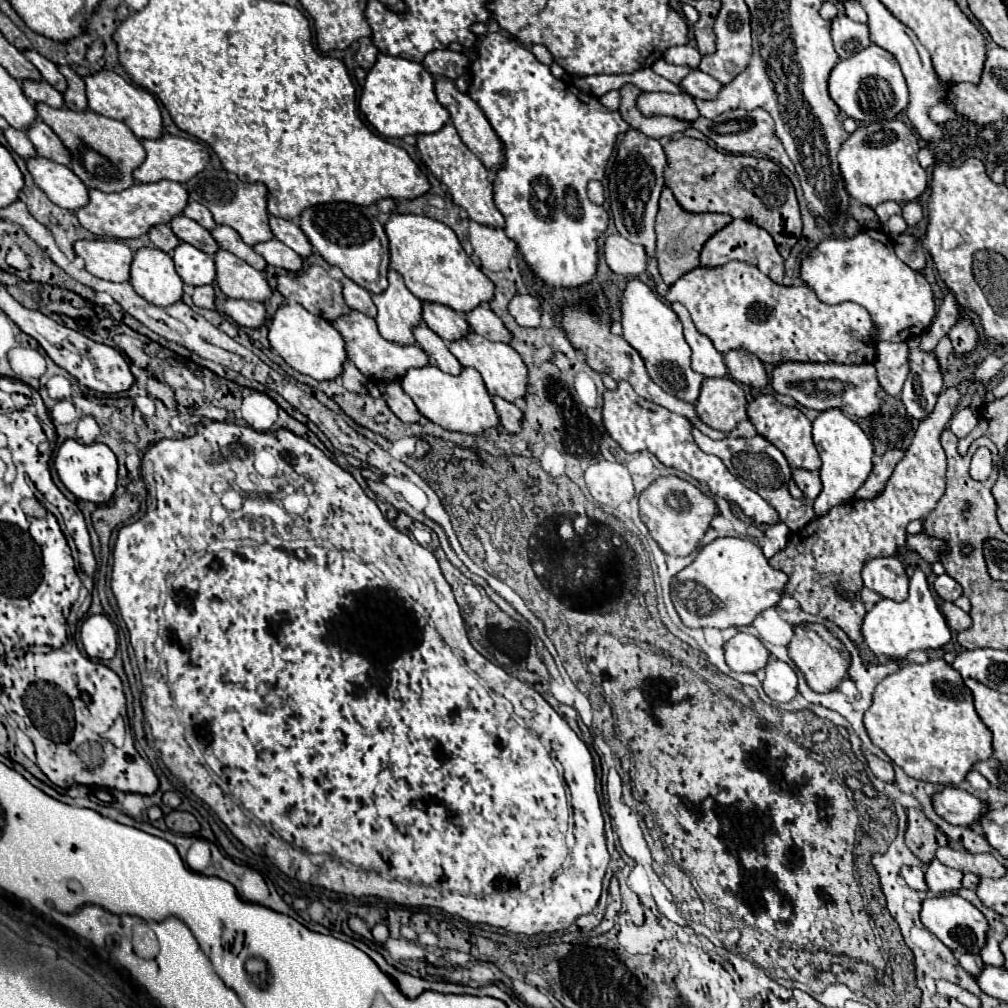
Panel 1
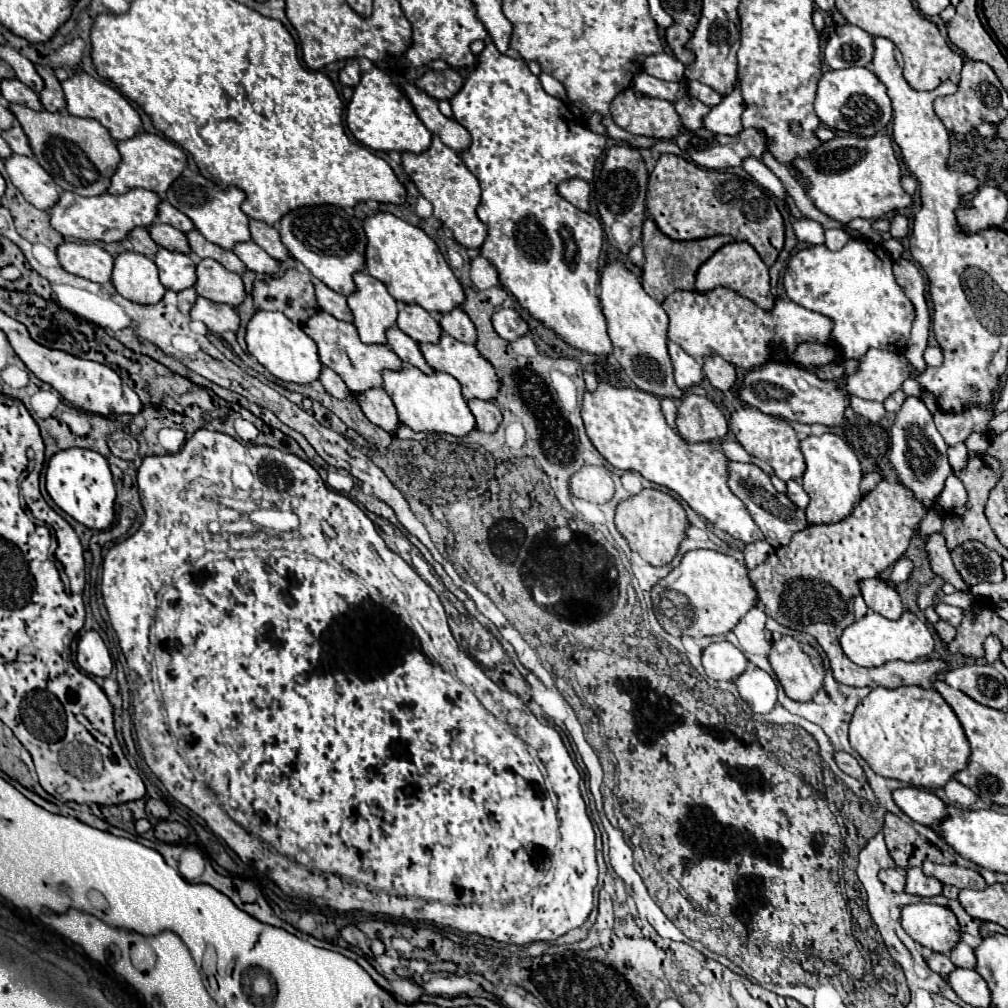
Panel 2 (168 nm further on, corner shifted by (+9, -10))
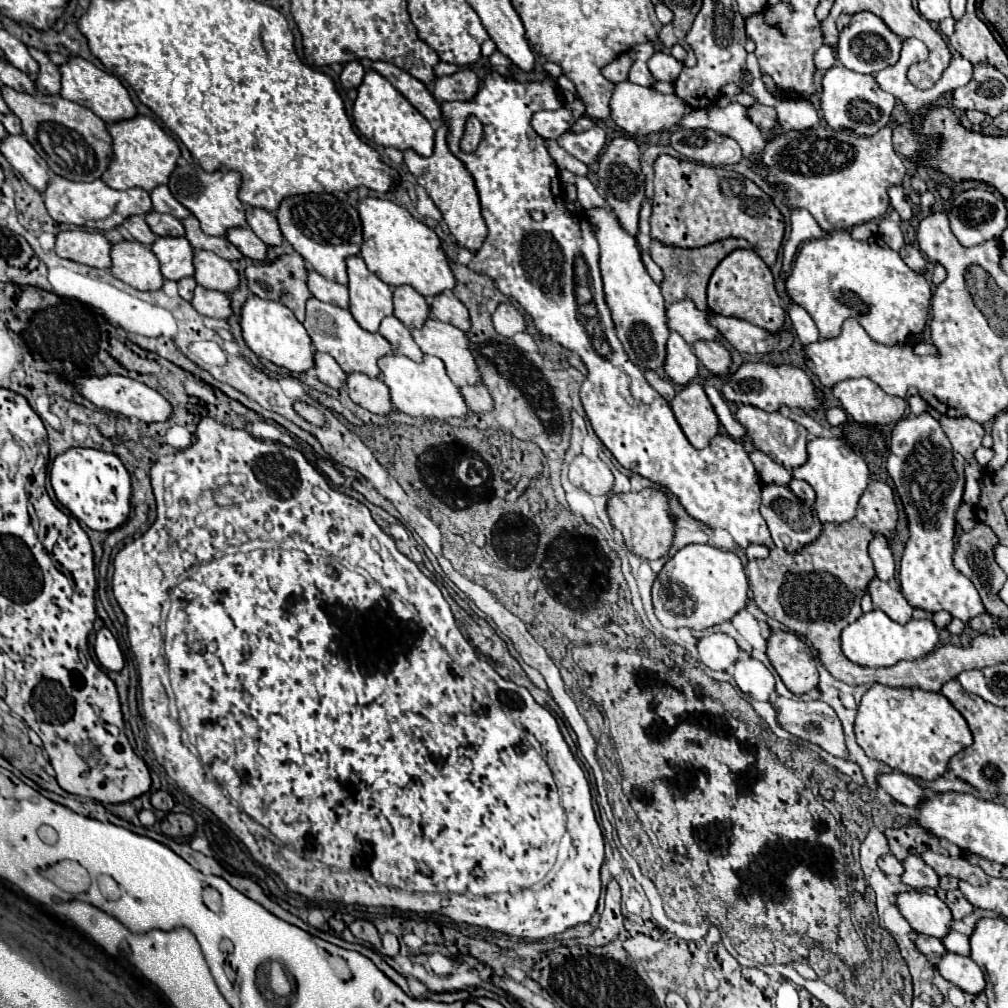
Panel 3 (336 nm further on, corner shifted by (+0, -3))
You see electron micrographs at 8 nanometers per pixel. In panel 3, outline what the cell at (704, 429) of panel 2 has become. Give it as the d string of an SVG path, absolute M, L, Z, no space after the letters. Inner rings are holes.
M688 383L672 401L670 409L684 431L686 439L696 447L704 449L710 439L718 433L720 421L714 413L714 407L710 405L702 385L698 383Z

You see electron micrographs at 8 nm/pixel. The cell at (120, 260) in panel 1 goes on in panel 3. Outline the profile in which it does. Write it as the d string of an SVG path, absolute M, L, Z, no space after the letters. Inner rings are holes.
M68 229L56 235L54 251L58 257L72 259L82 265L96 269L108 269L110 263L110 241L98 231Z

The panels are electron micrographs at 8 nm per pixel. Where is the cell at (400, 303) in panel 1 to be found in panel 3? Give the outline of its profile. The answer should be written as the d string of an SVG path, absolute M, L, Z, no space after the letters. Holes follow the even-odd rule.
M346 257L348 265L348 291L350 313L356 323L366 331L378 331L384 317L392 315L392 289L368 271L366 263L358 257Z

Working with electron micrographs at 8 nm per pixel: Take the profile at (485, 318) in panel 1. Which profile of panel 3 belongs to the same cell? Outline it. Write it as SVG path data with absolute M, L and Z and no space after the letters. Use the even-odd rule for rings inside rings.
M442 291L440 295L428 299L428 303L430 303L430 315L432 317L436 315L436 319L450 323L462 331L466 331L466 327L470 327L468 309L450 291Z

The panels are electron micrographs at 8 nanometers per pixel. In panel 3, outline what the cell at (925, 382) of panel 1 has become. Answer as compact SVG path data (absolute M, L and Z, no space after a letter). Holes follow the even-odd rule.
M922 413L920 417L906 417L896 423L890 439L890 455L888 455L888 475L894 481L894 487L902 499L906 519L908 519L908 531L910 537L904 547L904 555L900 561L900 591L908 599L912 607L920 607L924 611L936 613L936 611L948 611L952 617L958 617L960 621L968 623L972 617L986 613L982 607L980 595L972 581L964 577L952 563L954 555L954 531L956 531L956 513L962 505L964 495L964 459L956 453L942 431L940 423L930 417L928 413Z

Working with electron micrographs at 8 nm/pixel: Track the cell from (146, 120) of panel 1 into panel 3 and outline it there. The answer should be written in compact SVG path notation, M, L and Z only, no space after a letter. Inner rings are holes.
M70 57L64 65L60 65L62 75L62 89L60 97L74 101L82 107L88 107L92 113L96 113L106 123L116 123L122 119L132 119L136 115L136 107L124 89L124 85L118 81L118 77L98 69L94 63L82 59L82 57Z

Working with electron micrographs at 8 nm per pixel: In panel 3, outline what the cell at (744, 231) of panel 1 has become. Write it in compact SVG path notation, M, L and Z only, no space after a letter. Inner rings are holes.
M736 249L732 251L712 273L708 283L708 307L716 315L744 319L768 333L778 333L784 325L784 309L780 307L780 297L774 289L774 277L768 265L752 251Z

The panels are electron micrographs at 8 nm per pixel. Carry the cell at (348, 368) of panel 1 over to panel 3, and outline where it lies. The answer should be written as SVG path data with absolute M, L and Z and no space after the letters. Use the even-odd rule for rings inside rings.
M318 351L314 353L314 371L316 371L316 377L328 387L340 389L346 385L346 373L326 353L318 353Z

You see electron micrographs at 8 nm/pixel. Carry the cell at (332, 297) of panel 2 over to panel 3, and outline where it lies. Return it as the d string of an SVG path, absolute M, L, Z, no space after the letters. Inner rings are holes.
M308 267L308 289L312 293L312 297L324 301L324 303L334 303L338 307L348 307L348 291L346 285L328 281L326 277L322 277L320 273L316 273L312 267Z

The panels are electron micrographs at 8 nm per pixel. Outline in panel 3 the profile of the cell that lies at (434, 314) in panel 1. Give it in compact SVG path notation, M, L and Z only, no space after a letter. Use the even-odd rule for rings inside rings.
M400 285L392 291L394 317L398 317L406 327L422 327L430 313L426 297L414 291L410 285Z

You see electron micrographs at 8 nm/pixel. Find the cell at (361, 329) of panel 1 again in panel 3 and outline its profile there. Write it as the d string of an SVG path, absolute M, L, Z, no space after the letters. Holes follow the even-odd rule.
M310 297L306 301L306 319L304 319L304 329L308 331L312 345L316 351L328 353L336 359L336 363L342 367L342 371L352 373L364 373L368 377L378 377L378 365L376 361L382 355L390 355L392 347L390 343L386 343L386 339L380 333L370 333L364 331L352 317L352 313L348 309L342 309L338 305L332 303L322 303L314 297Z

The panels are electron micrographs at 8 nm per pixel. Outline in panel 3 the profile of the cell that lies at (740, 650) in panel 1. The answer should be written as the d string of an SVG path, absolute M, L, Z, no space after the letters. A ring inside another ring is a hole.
M714 633L698 639L700 661L714 671L728 671L734 665L734 659L740 657L740 647L730 635Z

